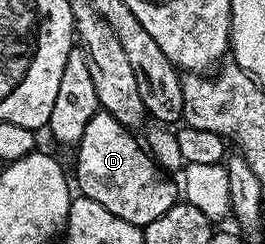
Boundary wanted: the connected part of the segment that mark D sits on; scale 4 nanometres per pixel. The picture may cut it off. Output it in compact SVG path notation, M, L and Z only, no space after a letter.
M99 112L92 115L84 135L78 140L78 185L80 193L106 207L112 215L118 216L136 226L146 226L159 219L179 200L179 186L169 181L167 174L159 169L149 152L112 115Z

